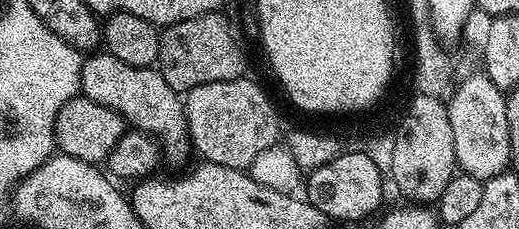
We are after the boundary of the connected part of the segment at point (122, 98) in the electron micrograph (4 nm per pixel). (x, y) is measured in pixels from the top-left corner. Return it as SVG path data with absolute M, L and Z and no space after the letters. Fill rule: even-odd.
M99 52L90 54L83 62L82 96L120 113L132 130L150 133L159 142L166 160L167 157L171 161L185 160L193 146L187 135L187 115L180 94L175 93L169 83L165 83L158 68L131 67L112 53Z

